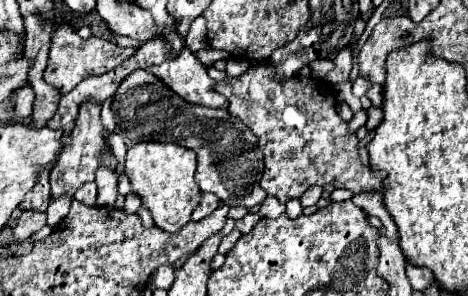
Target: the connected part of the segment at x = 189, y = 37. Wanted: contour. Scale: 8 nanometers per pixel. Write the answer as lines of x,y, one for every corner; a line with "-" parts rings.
198,16
192,24
190,24
190,30
186,34
186,46
196,52
200,48
206,46
206,20
202,16

